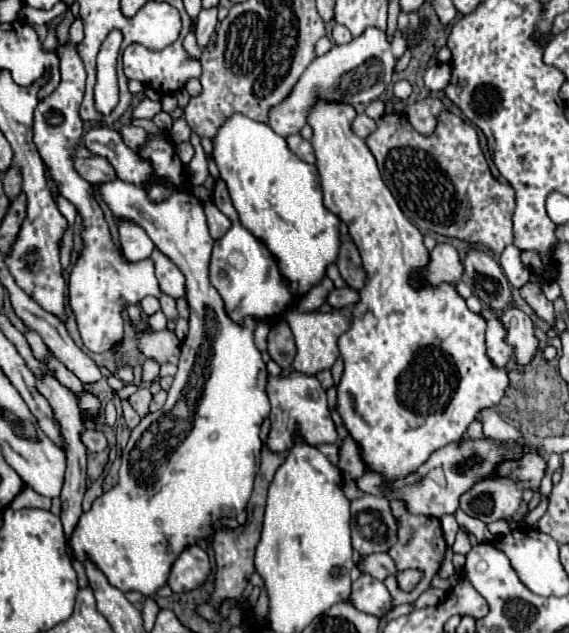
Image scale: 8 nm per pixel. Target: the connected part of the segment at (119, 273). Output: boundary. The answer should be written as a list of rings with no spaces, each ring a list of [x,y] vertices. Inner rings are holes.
[[[62,45],[56,49],[60,53],[60,73],[62,81],[58,89],[38,103],[34,113],[34,143],[40,151],[40,157],[50,167],[52,179],[58,185],[60,193],[76,207],[76,211],[82,215],[82,251],[72,265],[72,273],[68,279],[68,303],[76,317],[80,337],[88,351],[92,353],[104,353],[112,349],[116,343],[120,343],[124,333],[124,317],[122,311],[130,305],[138,305],[144,297],[160,297],[160,287],[154,275],[152,259],[130,263],[126,261],[118,247],[114,245],[108,223],[104,219],[104,213],[94,197],[94,189],[88,181],[84,181],[74,169],[72,169],[72,149],[80,143],[80,137],[84,133],[84,121],[80,119],[80,105],[84,97],[84,85],[86,85],[86,69],[84,63],[76,51],[74,45]],[[58,111],[62,115],[60,125],[48,123],[48,113]]]

